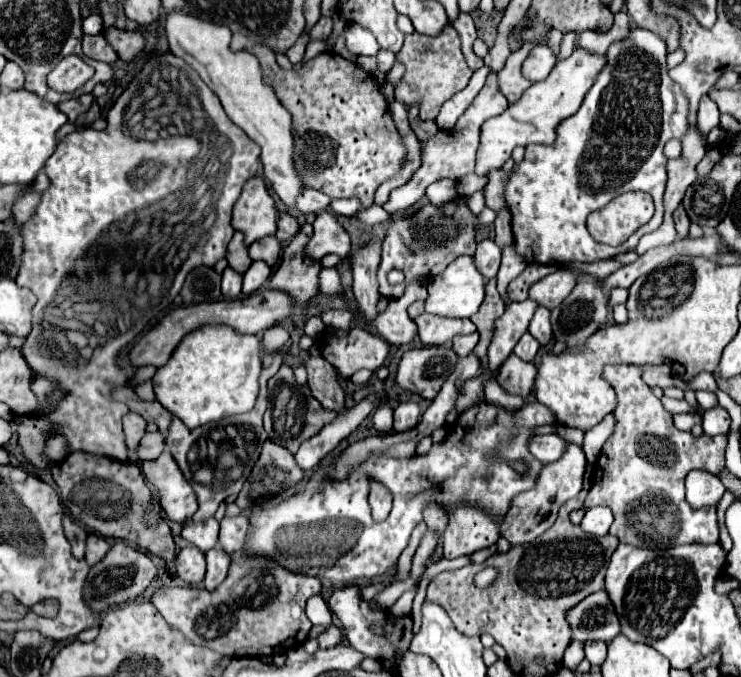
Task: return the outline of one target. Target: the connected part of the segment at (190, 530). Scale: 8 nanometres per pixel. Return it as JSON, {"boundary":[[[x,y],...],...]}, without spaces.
{"boundary":[[[209,517],[205,521],[185,523],[181,535],[183,535],[183,539],[197,545],[205,553],[205,551],[217,547],[217,543],[219,543],[219,521],[215,517]]]}

